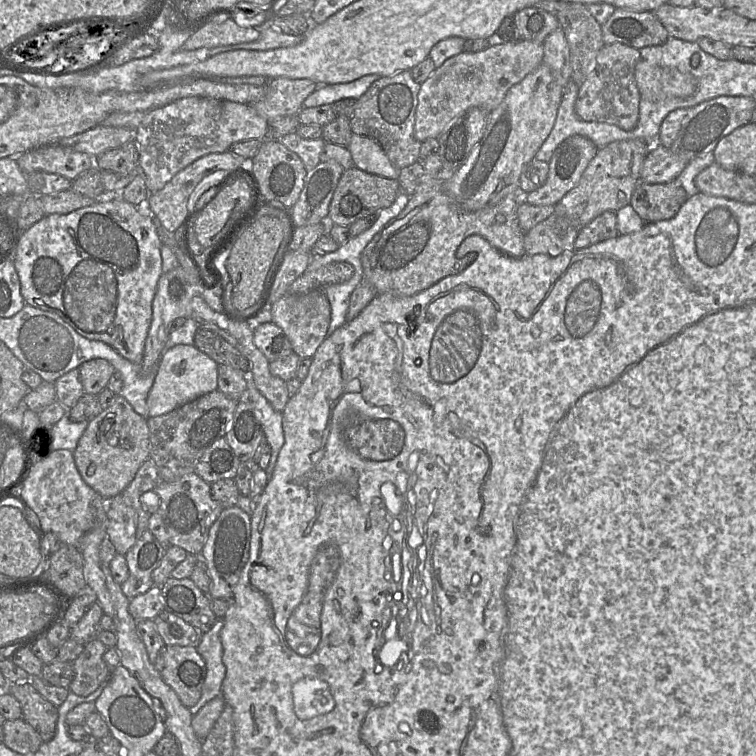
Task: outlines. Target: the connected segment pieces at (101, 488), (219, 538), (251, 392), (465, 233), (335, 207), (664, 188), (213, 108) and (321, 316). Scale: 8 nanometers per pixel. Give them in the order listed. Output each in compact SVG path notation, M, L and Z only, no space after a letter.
M121 395L112 405L88 422L73 452L75 465L84 482L105 500L120 494L150 457L147 419L140 416Z
M239 506L224 508L211 526L200 554L207 565L211 578L210 590L207 594L210 599L233 597L234 587L238 583L241 572L249 558L250 533L250 515Z
M248 379L246 396L242 399L250 401L261 415L263 435L271 451L271 459L265 470L269 480L274 470L279 451L284 444L282 413L276 411L271 406L250 379Z
M424 173L424 179L404 210L376 233L362 251L364 281L372 285L377 294L413 296L441 279L463 271L476 260L477 254L468 253L458 259L456 251L471 235L483 237L508 257L517 259L525 255L525 233L517 216L520 204L517 196L509 196L478 211L466 211L445 193L444 184L435 175Z
M355 166L346 168L336 186L329 205L328 220L343 226L350 226L356 220L377 215L391 206L401 191L398 180L365 172Z
M676 179L661 184L639 181L632 193L630 206L645 223L653 223L673 218L688 198Z
M201 96L176 100L148 112L137 127L134 141L139 152L139 172L145 179L149 194L153 194L161 190L174 175L198 158L211 153L225 152L236 142L250 139L262 140L267 128L268 120L260 116L252 105Z
M314 289L304 294L286 294L273 303L270 310L272 323L283 330L293 352L300 358L312 358L327 337L331 321L331 307L323 289Z

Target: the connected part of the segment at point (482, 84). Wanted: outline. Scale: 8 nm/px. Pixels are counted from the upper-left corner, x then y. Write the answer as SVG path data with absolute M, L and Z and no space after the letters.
M520 40L505 42L475 53L461 52L448 58L420 84L415 113L414 137L419 142L438 138L459 116L472 108L491 112L508 90L543 63L543 43Z

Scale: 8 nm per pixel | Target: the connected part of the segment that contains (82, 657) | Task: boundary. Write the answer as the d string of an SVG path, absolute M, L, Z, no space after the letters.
M97 638L84 645L83 651L72 662L74 677L68 690L78 696L88 696L109 678L111 669L103 655L107 647Z

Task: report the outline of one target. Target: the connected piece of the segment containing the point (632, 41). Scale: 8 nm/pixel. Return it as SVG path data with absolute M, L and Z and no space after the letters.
M616 8L601 29L605 45L623 43L638 50L662 45L669 38L654 11Z

